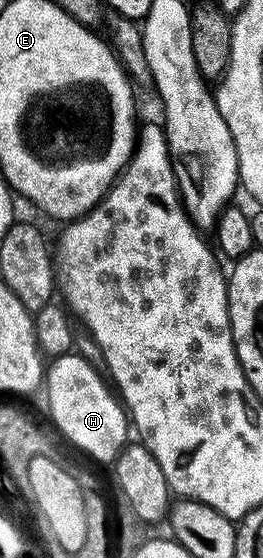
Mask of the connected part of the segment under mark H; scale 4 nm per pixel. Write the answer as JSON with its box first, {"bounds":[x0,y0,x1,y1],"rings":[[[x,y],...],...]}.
{"bounds":[44,353,130,463],"rings":[[[77,353],[53,358],[44,371],[44,392],[59,431],[90,456],[110,463],[126,445],[130,423],[123,404],[107,387],[93,365]]]}

